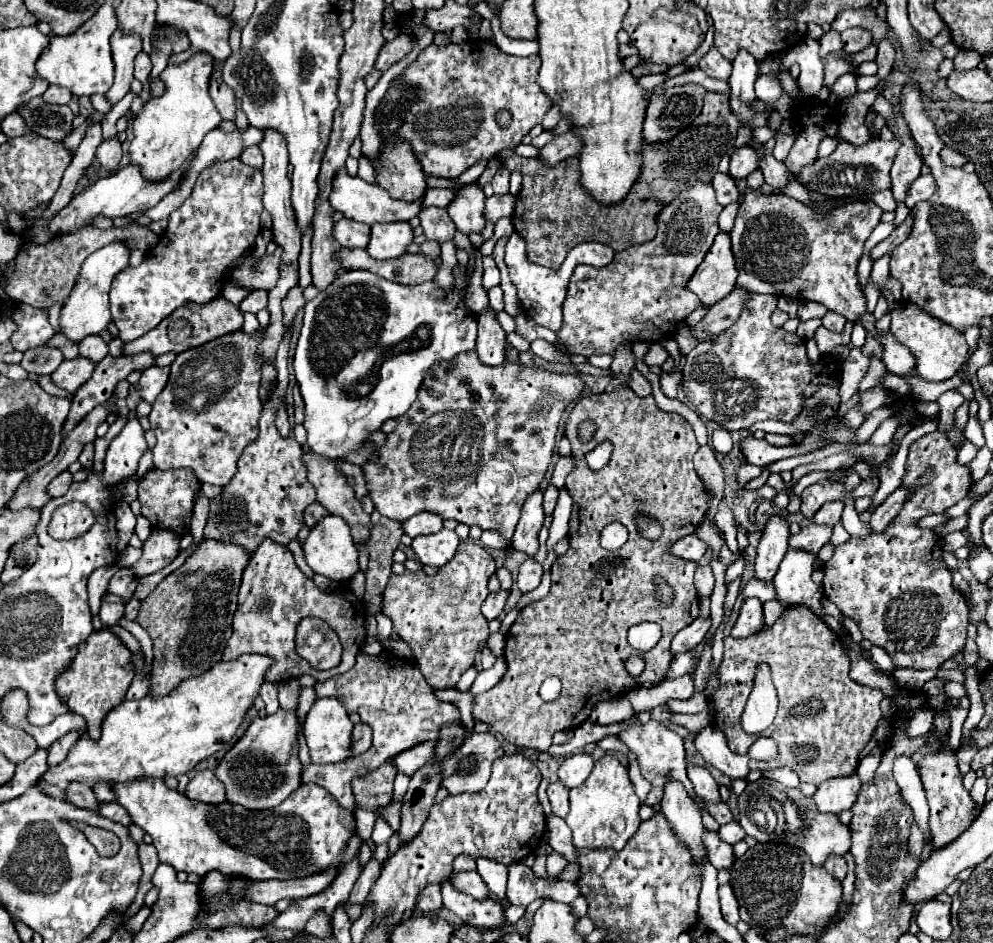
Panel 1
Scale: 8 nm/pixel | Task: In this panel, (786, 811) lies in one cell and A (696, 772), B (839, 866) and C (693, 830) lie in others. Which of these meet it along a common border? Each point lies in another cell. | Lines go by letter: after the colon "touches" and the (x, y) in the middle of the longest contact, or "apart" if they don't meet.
A: apart
B: touches (830, 854)
C: apart

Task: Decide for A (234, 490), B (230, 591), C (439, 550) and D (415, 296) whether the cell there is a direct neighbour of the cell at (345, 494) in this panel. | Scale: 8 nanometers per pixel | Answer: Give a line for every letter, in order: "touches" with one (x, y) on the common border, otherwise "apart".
A: touches (308, 478)
B: apart
C: apart
D: touches (322, 455)

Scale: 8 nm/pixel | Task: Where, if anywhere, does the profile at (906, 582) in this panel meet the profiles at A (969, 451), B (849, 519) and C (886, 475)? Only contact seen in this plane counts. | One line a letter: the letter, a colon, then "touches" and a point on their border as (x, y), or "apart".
A: touches (957, 455)
B: touches (861, 537)
C: touches (908, 452)

